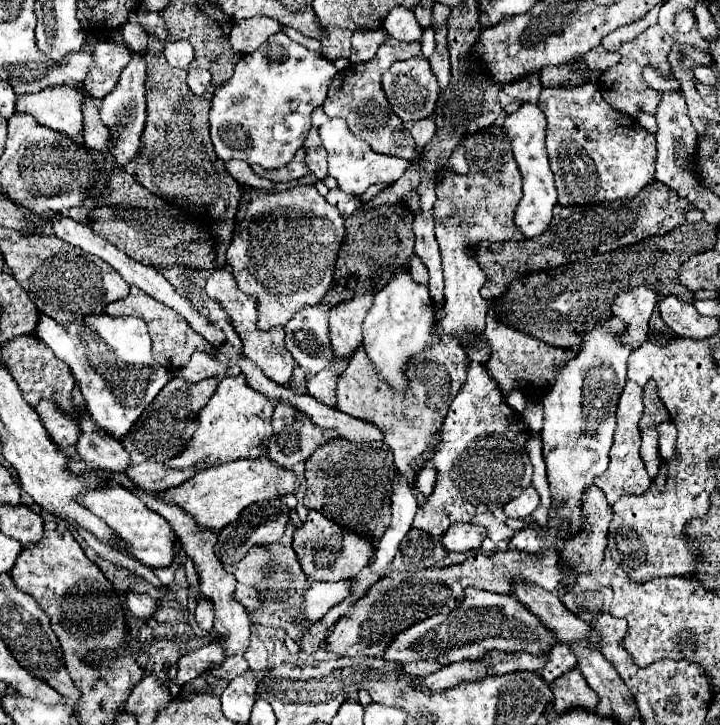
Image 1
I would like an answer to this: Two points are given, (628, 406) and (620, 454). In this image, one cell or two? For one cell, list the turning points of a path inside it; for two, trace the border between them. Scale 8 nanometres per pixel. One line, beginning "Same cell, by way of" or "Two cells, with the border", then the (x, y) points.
Same cell, by way of (629, 445)

